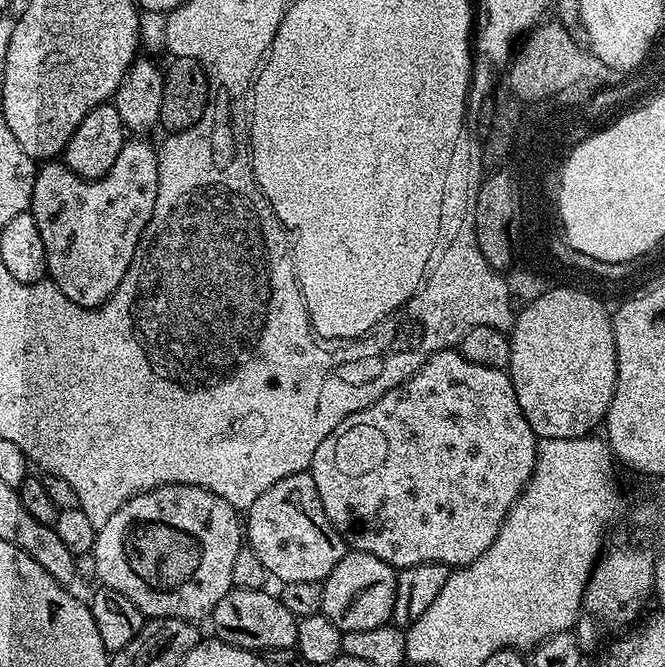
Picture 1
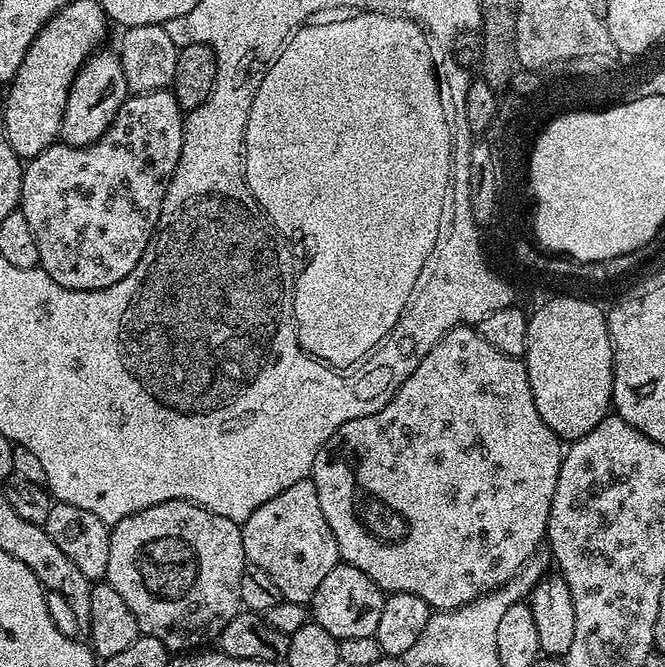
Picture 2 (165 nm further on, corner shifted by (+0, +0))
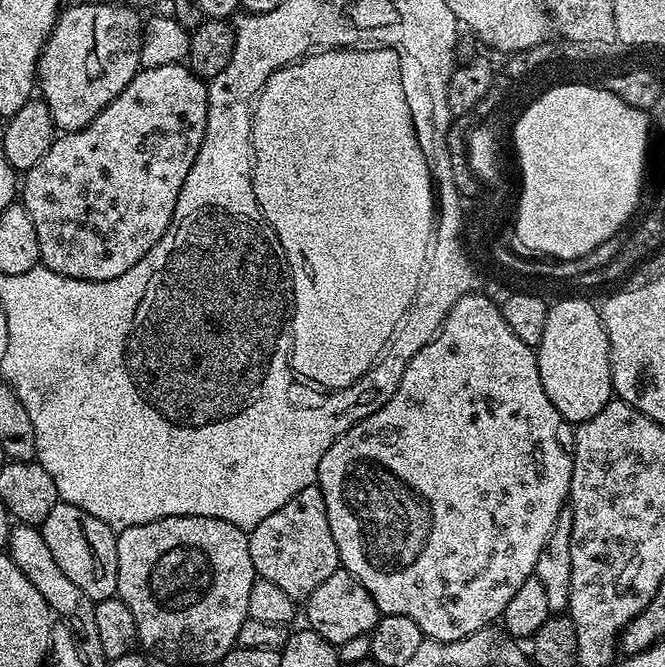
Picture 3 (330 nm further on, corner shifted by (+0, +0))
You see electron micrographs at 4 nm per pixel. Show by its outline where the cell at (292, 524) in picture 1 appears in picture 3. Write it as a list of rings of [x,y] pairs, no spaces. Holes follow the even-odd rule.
[[[316,486],[294,494],[282,510],[274,510],[270,518],[262,518],[262,522],[248,532],[248,545],[257,577],[274,582],[274,586],[279,586],[297,602],[307,601],[308,596],[341,567],[338,546],[334,546],[334,534],[330,534],[324,495]]]

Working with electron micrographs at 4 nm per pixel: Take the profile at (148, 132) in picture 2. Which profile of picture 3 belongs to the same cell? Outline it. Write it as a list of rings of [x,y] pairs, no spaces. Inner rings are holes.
[[[181,62],[141,68],[90,126],[57,135],[42,162],[22,176],[22,203],[34,218],[40,264],[75,280],[109,280],[126,274],[166,234],[182,182],[198,158],[207,113],[207,83]]]

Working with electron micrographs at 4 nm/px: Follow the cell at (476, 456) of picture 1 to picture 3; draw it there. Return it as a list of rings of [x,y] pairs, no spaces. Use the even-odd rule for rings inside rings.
[[[473,290],[466,293],[462,298],[458,298],[458,302],[454,302],[450,314],[444,319],[444,325],[440,327],[435,338],[426,346],[422,346],[422,350],[418,350],[418,354],[414,354],[414,358],[410,358],[410,366],[406,366],[406,374],[402,374],[402,382],[398,386],[398,390],[394,390],[390,402],[386,402],[386,406],[374,410],[374,414],[362,418],[362,422],[358,422],[350,430],[346,430],[346,434],[339,436],[330,446],[330,450],[326,450],[326,454],[322,454],[318,487],[321,494],[324,495],[326,514],[330,522],[330,534],[334,534],[334,546],[338,546],[343,571],[350,573],[358,582],[362,582],[362,586],[366,586],[370,598],[374,598],[381,614],[385,616],[402,614],[402,618],[411,618],[427,639],[438,642],[458,642],[478,630],[495,625],[503,617],[510,598],[514,598],[514,594],[518,594],[522,582],[526,582],[534,575],[538,554],[542,551],[542,545],[546,542],[546,538],[550,538],[550,530],[554,530],[554,518],[558,518],[558,514],[569,503],[568,491],[572,477],[573,443],[573,425],[569,424],[566,418],[562,418],[562,414],[558,414],[558,410],[554,410],[554,402],[550,402],[550,398],[546,398],[546,390],[542,390],[542,374],[538,374],[535,348],[526,346],[526,342],[522,342],[522,338],[518,338],[518,334],[514,334],[514,330],[510,330],[510,326],[506,324],[506,318],[496,312],[496,309],[492,308],[487,300],[481,299],[479,291]]]

